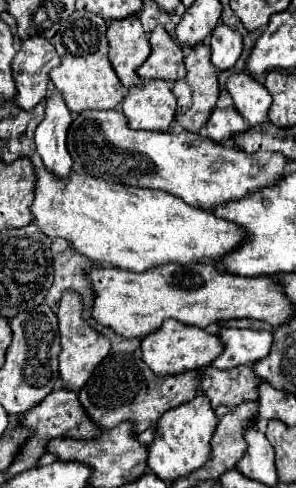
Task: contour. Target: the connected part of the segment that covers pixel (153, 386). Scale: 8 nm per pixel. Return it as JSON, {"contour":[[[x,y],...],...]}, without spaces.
{"contour":[[[110,353],[94,369],[88,383],[78,391],[78,399],[86,413],[104,429],[112,429],[122,421],[134,421],[136,433],[154,427],[158,419],[168,411],[186,403],[198,395],[202,383],[202,371],[188,371],[178,377],[154,377],[140,357],[130,353]]]}

